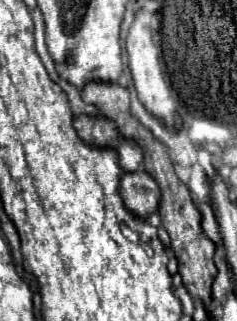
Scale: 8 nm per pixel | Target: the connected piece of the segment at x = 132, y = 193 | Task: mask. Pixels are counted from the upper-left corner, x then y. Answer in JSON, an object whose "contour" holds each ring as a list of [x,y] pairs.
{"contour":[[[143,170],[123,174],[121,178],[121,198],[125,208],[137,218],[147,220],[151,214],[159,212],[159,186],[157,182]]]}

